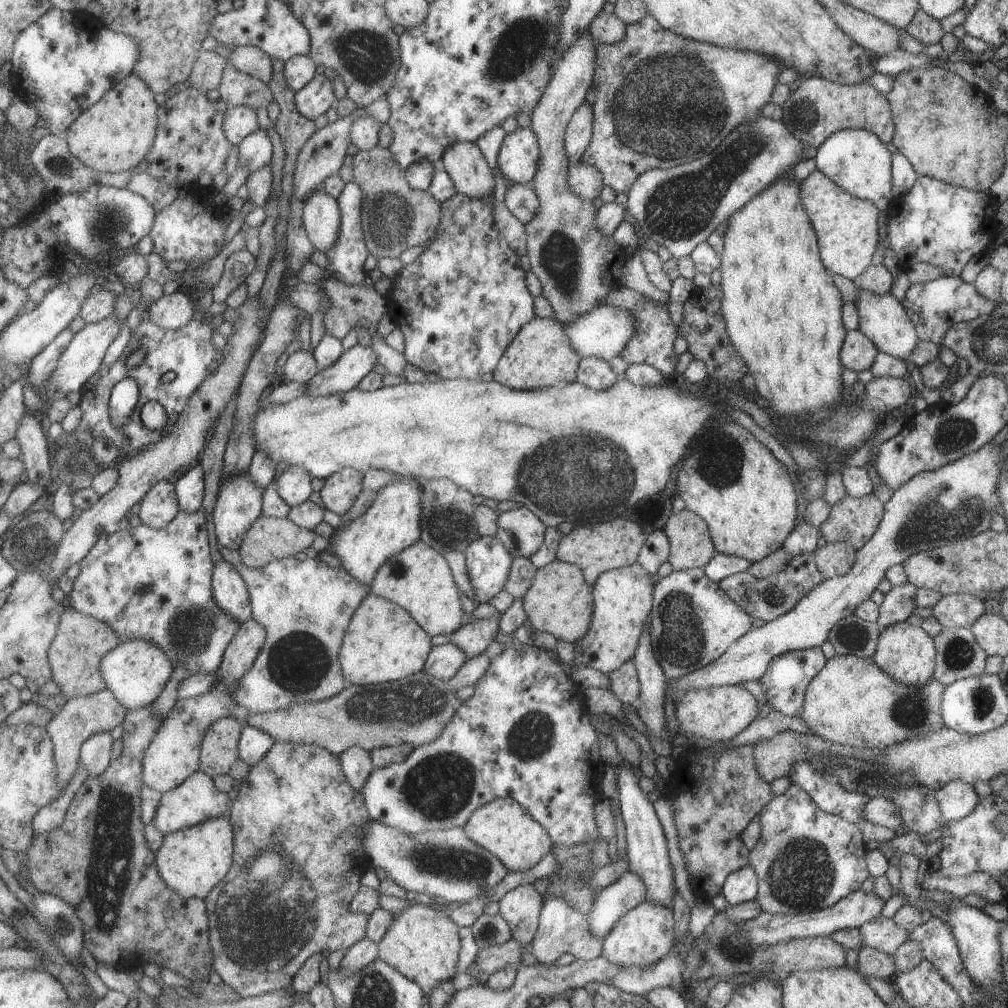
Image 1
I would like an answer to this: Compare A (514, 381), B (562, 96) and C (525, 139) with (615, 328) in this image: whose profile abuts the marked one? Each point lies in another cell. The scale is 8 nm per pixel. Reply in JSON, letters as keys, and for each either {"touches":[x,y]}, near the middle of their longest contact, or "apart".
{"A":{"touches":[568,342]},"B":{"touches":[581,313]},"C":"apart"}

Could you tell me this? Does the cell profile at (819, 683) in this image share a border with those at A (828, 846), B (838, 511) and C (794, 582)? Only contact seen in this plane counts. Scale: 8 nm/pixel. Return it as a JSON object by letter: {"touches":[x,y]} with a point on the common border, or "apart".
{"A":"apart","B":"apart","C":"apart"}

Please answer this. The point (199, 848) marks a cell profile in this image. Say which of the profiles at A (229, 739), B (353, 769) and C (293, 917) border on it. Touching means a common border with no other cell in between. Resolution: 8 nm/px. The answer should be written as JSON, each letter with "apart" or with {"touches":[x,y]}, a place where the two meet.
{"A":"apart","B":"apart","C":{"touches":[231,856]}}

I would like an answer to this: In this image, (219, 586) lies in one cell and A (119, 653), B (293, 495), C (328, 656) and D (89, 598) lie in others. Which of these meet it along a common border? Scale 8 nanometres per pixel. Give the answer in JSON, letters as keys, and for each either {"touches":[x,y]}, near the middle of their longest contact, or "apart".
{"A":"apart","B":"apart","C":{"touches":[242,583]},"D":{"touches":[214,599]}}

